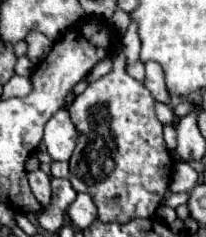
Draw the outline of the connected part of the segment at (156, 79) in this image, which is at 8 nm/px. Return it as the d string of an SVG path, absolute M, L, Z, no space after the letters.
M148 61L146 63L146 79L144 79L144 87L152 93L152 97L160 103L166 103L170 105L170 93L164 85L164 73L162 73L162 67L154 61Z

